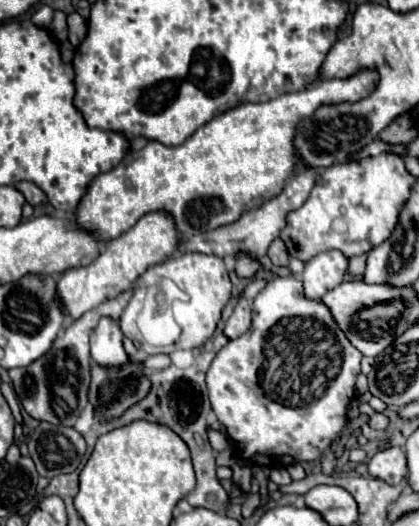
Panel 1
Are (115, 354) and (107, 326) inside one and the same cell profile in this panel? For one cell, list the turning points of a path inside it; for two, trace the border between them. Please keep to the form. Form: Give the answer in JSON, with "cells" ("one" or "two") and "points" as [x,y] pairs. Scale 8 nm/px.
{"cells":"one","points":[[107,346]]}

